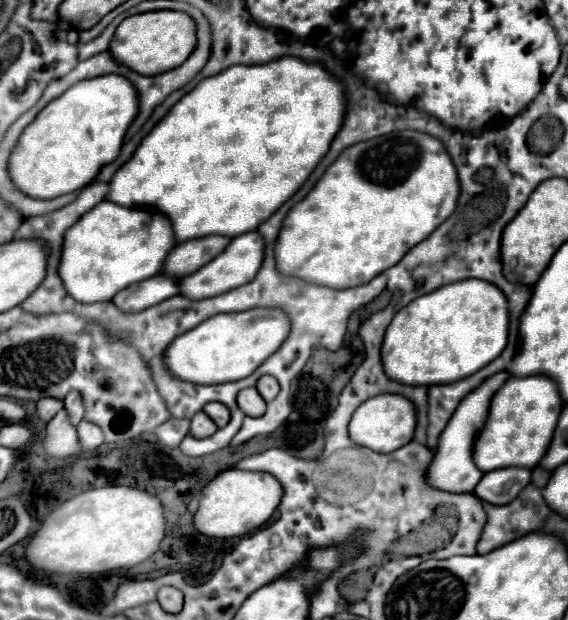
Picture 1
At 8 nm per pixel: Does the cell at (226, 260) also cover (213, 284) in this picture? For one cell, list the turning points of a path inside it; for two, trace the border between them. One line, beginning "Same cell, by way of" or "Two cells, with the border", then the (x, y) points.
Same cell, by way of (213, 270), (214, 284)

